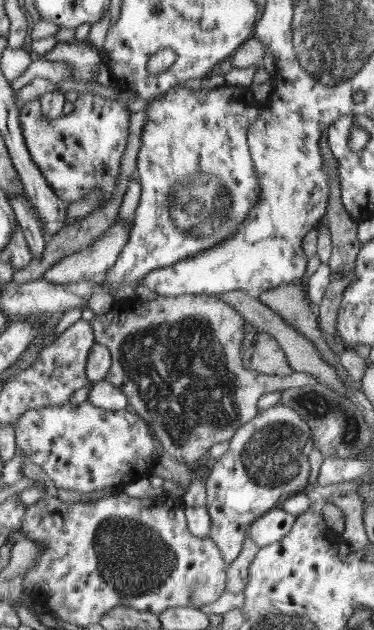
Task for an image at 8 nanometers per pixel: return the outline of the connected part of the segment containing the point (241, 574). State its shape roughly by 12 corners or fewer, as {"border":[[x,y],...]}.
{"border":[[244,541],[240,556],[228,564],[225,592],[245,593],[260,547]]}

